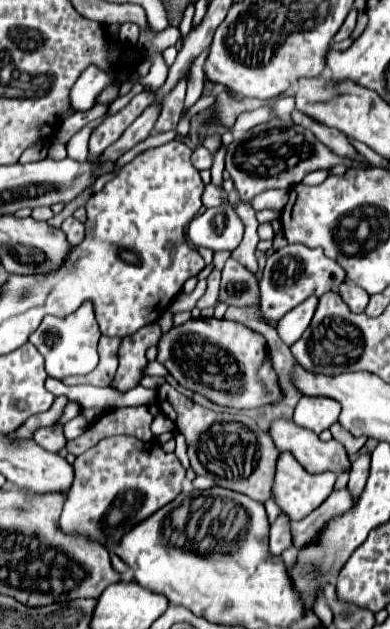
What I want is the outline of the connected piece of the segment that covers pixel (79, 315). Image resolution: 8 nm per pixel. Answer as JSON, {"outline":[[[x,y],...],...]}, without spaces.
{"outline":[[[85,301],[85,305],[81,305],[75,313],[69,313],[65,317],[45,315],[41,325],[29,337],[29,341],[45,357],[47,375],[55,377],[55,379],[65,379],[65,377],[71,377],[71,375],[91,373],[99,363],[99,353],[97,353],[99,339],[101,339],[101,329],[95,321],[93,305],[89,305],[89,301]]]}

